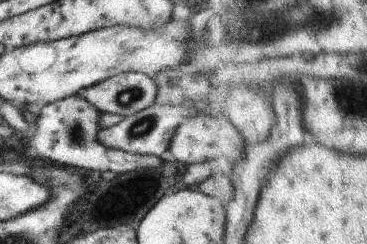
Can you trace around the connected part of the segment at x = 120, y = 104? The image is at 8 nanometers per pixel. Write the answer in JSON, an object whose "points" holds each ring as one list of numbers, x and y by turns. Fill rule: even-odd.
{"points":[[143,72,122,73,81,91,101,114,130,116,155,103,156,81]]}

